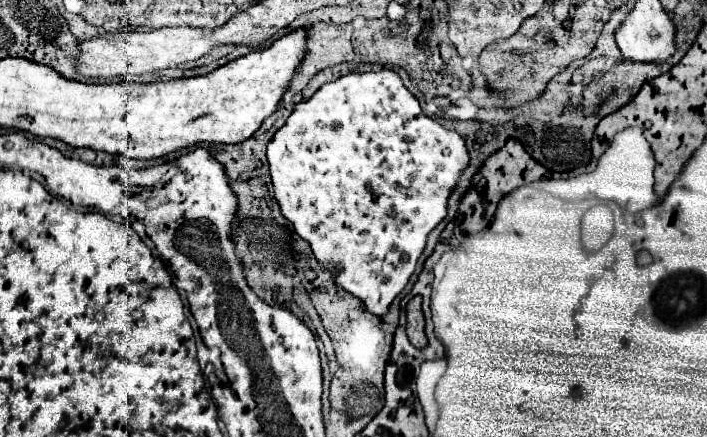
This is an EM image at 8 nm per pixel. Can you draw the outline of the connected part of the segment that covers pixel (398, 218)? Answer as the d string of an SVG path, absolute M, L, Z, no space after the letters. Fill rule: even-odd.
M379 71L379 73L349 73L339 77L337 81L325 83L309 101L303 101L295 105L295 111L287 119L287 123L275 133L267 146L267 160L270 168L270 175L274 187L274 197L281 207L281 213L295 223L295 229L299 229L299 235L311 243L311 249L317 257L317 261L333 269L337 267L339 271L335 273L335 283L355 297L363 301L369 313L373 315L385 315L391 301L405 289L409 277L415 271L415 263L419 255L423 253L427 235L435 229L435 225L447 215L447 199L455 185L459 183L461 171L467 169L469 165L469 153L465 147L465 141L461 139L459 133L445 129L437 121L429 119L423 115L419 101L413 97L413 93L403 85L399 75L395 71ZM433 189L435 189L435 201L437 201L437 215L433 215Z

